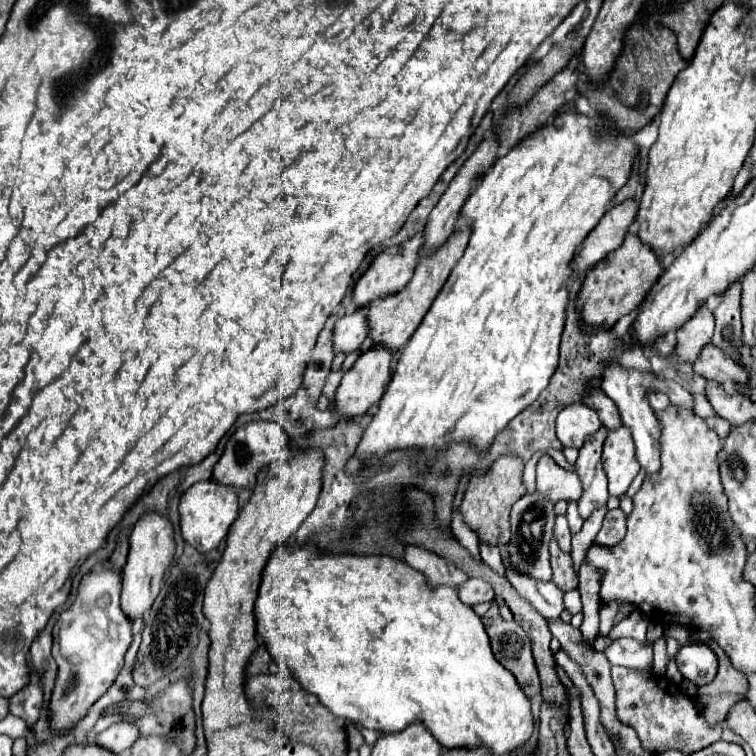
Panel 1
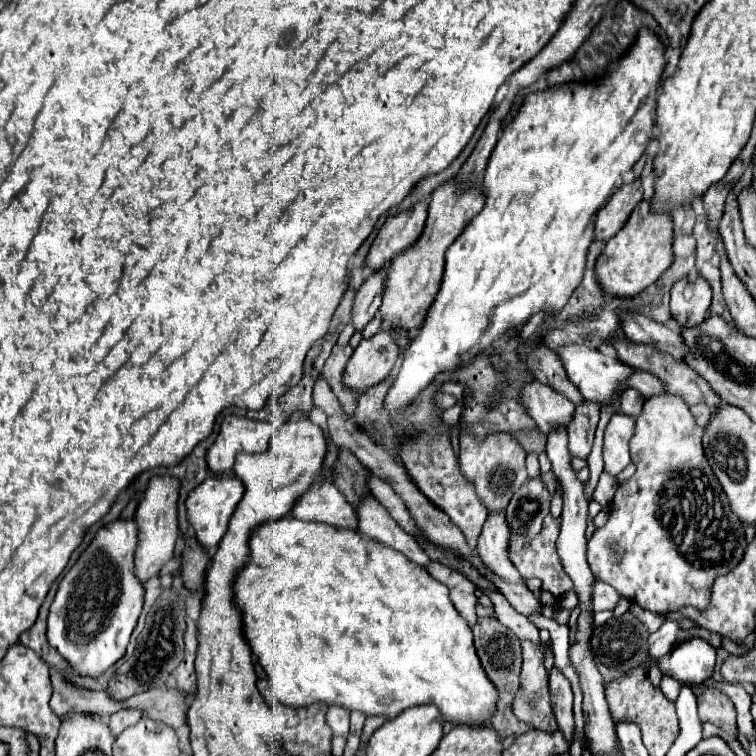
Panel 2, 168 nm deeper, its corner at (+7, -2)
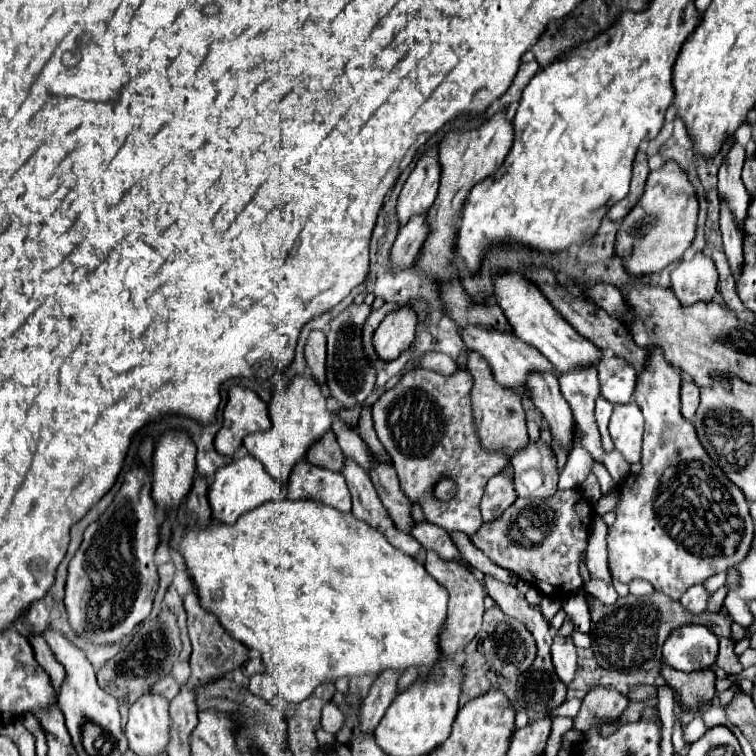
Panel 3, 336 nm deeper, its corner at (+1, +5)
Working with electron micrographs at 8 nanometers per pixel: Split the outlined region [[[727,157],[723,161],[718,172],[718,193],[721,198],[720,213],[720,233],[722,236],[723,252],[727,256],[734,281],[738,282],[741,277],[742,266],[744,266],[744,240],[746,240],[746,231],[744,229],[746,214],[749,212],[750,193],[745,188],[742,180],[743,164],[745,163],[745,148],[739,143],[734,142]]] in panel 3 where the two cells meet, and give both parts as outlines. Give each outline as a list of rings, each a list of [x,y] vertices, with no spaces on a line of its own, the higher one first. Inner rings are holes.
[[[734,142],[718,172],[718,193],[731,211],[733,221],[740,230],[742,240],[746,240],[744,229],[746,214],[749,212],[750,193],[742,180],[745,148]]]
[[[722,199],[720,202],[722,248],[727,256],[734,281],[738,282],[738,278],[741,277],[742,266],[744,266],[745,262],[743,249],[744,240],[742,240],[740,230],[736,227],[736,222],[733,221],[731,211],[729,211],[727,204],[725,204]]]

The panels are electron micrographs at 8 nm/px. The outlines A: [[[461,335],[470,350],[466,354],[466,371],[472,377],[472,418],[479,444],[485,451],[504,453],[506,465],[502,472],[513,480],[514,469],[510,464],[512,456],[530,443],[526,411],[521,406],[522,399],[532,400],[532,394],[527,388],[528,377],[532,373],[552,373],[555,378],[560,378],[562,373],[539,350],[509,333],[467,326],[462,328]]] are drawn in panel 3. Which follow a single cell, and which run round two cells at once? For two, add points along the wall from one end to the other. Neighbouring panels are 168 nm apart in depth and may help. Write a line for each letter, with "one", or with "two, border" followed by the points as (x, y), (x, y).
A: two, border (470, 350), (478, 352), (485, 359), (492, 376), (512, 389), (521, 400)

